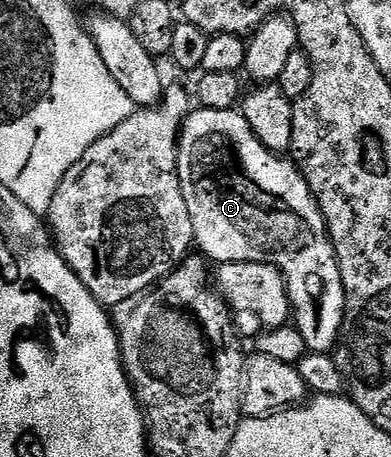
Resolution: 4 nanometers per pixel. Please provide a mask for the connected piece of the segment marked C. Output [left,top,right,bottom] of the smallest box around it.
[178,106,344,353]

